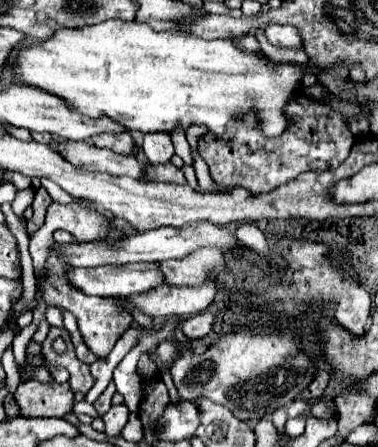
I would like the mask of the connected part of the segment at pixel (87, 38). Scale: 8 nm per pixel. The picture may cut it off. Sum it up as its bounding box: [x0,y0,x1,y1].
[16,21,306,139]

